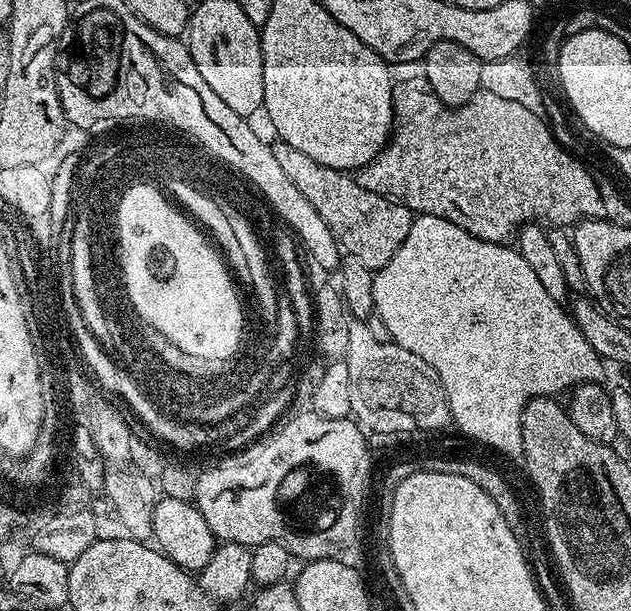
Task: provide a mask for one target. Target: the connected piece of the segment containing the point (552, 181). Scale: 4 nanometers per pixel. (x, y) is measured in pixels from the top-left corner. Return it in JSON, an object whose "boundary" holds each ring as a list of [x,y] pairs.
{"boundary":[[[422,75],[396,80],[391,106],[395,115],[387,148],[353,173],[365,191],[398,201],[409,207],[412,214],[449,219],[449,223],[457,223],[469,235],[494,245],[510,242],[520,227],[531,222],[571,227],[604,216],[601,191],[593,172],[556,141],[550,124],[538,112],[484,91],[475,93],[464,105],[452,107],[437,99],[433,87],[429,87]]]}

